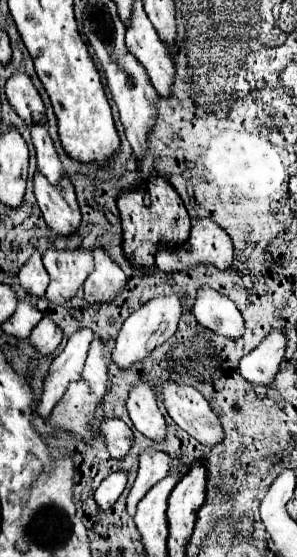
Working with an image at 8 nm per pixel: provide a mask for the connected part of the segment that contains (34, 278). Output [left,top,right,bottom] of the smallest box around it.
[18,252,48,296]

